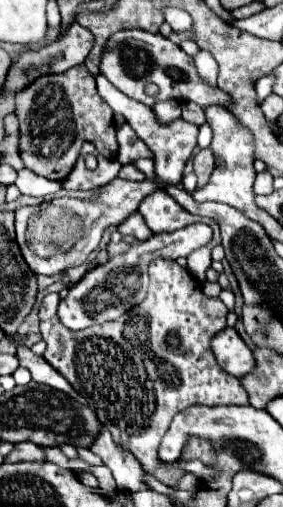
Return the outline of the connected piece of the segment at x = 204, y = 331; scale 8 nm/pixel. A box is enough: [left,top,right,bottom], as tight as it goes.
[39,258,249,484]

